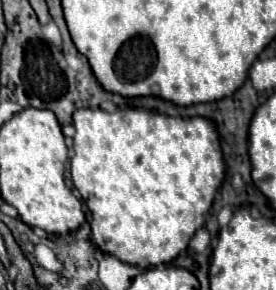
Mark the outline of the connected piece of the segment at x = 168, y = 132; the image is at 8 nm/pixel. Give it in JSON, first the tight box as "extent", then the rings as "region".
{"extent":[71,108,225,268],"region":[[[85,108],[73,114],[73,126],[77,132],[73,136],[71,176],[91,210],[93,244],[121,262],[141,268],[167,264],[179,256],[191,236],[203,228],[213,196],[225,178],[225,160],[215,122],[203,116],[165,116],[145,108],[117,108],[115,112]]]}

